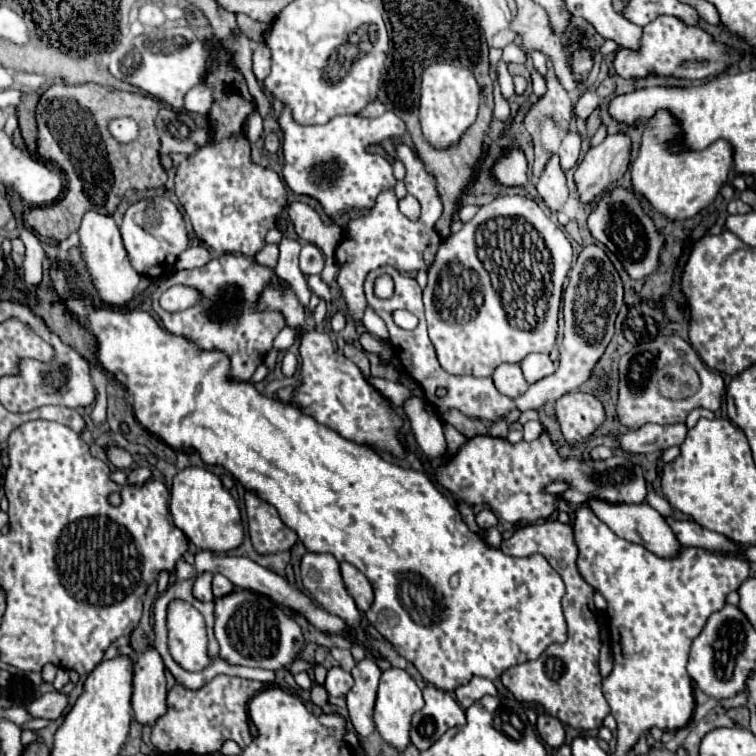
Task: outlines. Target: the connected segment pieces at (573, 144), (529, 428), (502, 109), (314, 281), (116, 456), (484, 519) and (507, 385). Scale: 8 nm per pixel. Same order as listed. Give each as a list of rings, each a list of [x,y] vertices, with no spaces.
[[[570,131],[566,135],[566,139],[562,141],[562,145],[560,145],[560,151],[558,151],[558,155],[560,155],[560,167],[564,171],[576,167],[578,153],[580,153],[580,135],[574,133],[574,131]]]
[[[529,421],[523,426],[523,439],[534,441],[542,435],[543,425],[539,421]]]
[[[492,75],[493,95],[494,95],[494,109],[493,115],[496,115],[500,121],[508,121],[510,117],[510,107],[508,101],[502,97],[500,93],[500,85],[497,83],[496,75]]]
[[[309,275],[306,281],[313,295],[324,299],[324,302],[330,301],[330,287],[322,281],[320,275]]]
[[[110,447],[110,449],[106,449],[106,453],[108,453],[110,463],[112,463],[114,467],[122,469],[122,471],[130,469],[130,467],[132,467],[132,463],[134,463],[134,461],[132,461],[132,457],[130,457],[130,453],[128,453],[128,451],[124,451],[124,449]]]
[[[482,509],[482,511],[476,515],[476,523],[480,525],[480,529],[490,529],[490,527],[496,527],[498,517],[496,517],[490,509]]]
[[[502,363],[502,365],[494,371],[492,379],[494,379],[496,389],[498,389],[502,395],[508,395],[508,397],[518,397],[518,395],[522,395],[522,393],[526,391],[526,387],[528,387],[528,383],[526,383],[526,379],[524,379],[522,369],[520,369],[518,363]]]

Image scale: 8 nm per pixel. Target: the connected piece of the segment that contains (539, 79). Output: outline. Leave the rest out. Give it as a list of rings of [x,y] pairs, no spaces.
[[[532,69],[532,71],[530,71],[530,81],[532,81],[534,95],[536,95],[536,97],[544,95],[544,91],[546,91],[546,83],[544,83],[544,77],[542,77],[536,69]]]

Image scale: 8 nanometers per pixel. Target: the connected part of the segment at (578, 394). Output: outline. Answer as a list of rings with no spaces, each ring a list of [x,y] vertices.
[[[572,391],[560,397],[554,403],[554,413],[566,443],[586,441],[606,421],[602,401],[596,395],[582,391]]]

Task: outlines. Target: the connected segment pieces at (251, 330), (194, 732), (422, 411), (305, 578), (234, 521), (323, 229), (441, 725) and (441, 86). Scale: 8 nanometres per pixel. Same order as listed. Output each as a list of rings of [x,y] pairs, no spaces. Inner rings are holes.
[[[224,253],[216,259],[210,259],[200,269],[176,271],[174,275],[166,277],[152,293],[152,307],[154,307],[156,315],[160,317],[162,325],[168,331],[172,331],[174,335],[190,337],[204,349],[226,351],[230,355],[230,363],[232,363],[232,377],[238,379],[238,381],[250,381],[256,367],[262,363],[264,355],[272,347],[274,337],[286,325],[284,317],[280,313],[274,313],[274,311],[268,311],[268,313],[262,313],[262,315],[254,313],[256,297],[272,281],[278,281],[278,279],[276,279],[276,275],[270,267],[258,265],[254,258],[240,253]],[[176,283],[192,285],[192,287],[200,289],[202,301],[198,305],[186,309],[186,311],[166,313],[160,307],[158,299],[168,287],[172,287]]]
[[[218,675],[200,689],[186,689],[182,683],[176,683],[168,691],[168,713],[152,727],[152,745],[164,755],[214,755],[228,739],[236,741],[240,749],[248,747],[254,739],[250,733],[248,703],[262,689],[264,683],[260,681],[228,675]]]
[[[412,395],[404,401],[404,413],[410,421],[412,433],[420,449],[428,457],[440,457],[446,453],[446,441],[442,431],[442,421],[436,415],[430,415],[424,407],[424,401],[418,395]]]
[[[308,551],[300,561],[300,571],[302,571],[302,583],[314,597],[314,601],[322,609],[342,617],[352,629],[356,629],[360,613],[354,605],[354,599],[344,589],[340,563],[336,561],[336,557],[332,553]]]
[[[188,467],[174,477],[174,485],[170,491],[170,515],[178,529],[186,533],[192,545],[200,551],[214,551],[214,553],[228,553],[242,545],[244,541],[244,527],[242,517],[236,501],[232,495],[222,487],[218,475],[202,469],[202,467]]]
[[[298,201],[288,205],[288,215],[300,239],[316,245],[326,257],[334,257],[334,247],[338,247],[342,239],[342,229],[336,223],[322,223],[322,219],[318,219],[318,213],[312,207]]]
[[[434,685],[424,687],[424,707],[412,717],[410,739],[418,751],[426,751],[436,743],[448,727],[462,727],[466,723],[466,713],[458,701]]]
[[[439,59],[430,65],[420,83],[419,120],[426,141],[434,147],[450,147],[474,123],[480,105],[480,89],[468,68],[456,67],[452,61]]]

